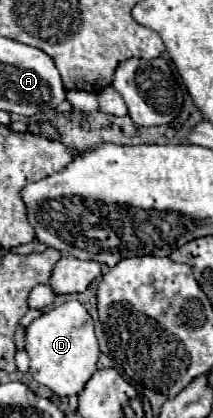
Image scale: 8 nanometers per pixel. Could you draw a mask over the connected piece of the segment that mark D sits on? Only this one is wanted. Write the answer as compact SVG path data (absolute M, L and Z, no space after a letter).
M79 300L63 302L61 306L55 306L33 320L25 328L25 350L31 358L33 378L39 384L51 388L57 396L79 394L95 374L101 354L93 330L93 320Z

